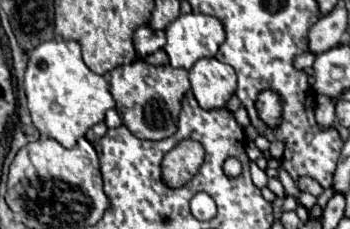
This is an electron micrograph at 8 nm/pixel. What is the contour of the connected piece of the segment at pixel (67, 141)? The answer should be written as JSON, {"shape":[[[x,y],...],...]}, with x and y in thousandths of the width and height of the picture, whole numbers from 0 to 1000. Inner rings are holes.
{"shape":[[[149,170],[109,197],[80,258],[69,389],[103,563],[194,651],[211,642],[263,546],[297,528],[303,485],[326,467],[309,354],[246,293],[217,179]]]}

